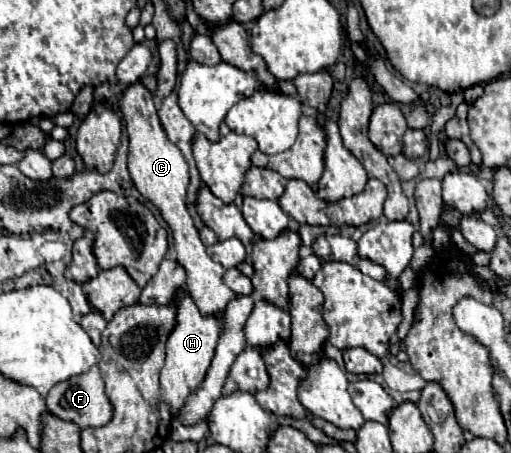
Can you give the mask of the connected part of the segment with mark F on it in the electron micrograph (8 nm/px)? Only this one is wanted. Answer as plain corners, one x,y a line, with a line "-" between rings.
92,366
92,370
68,378
64,382
58,382
46,396
46,406
48,412
62,418
62,420
70,420
74,424
78,424
80,428
88,428
88,426
106,426
112,420
112,402
108,400
106,392
104,392
104,380
100,376
98,366

